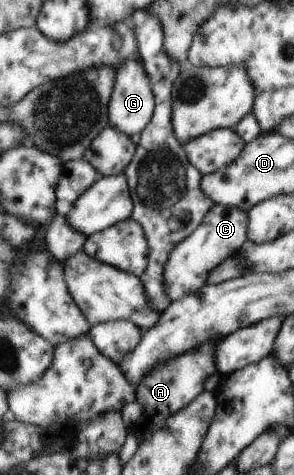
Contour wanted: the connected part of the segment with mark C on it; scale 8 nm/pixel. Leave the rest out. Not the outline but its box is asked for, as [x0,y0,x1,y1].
[162,204,247,303]

